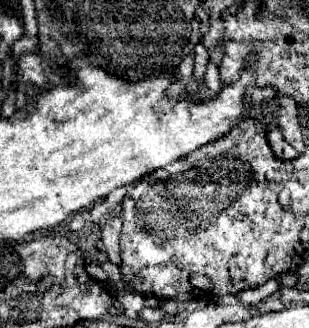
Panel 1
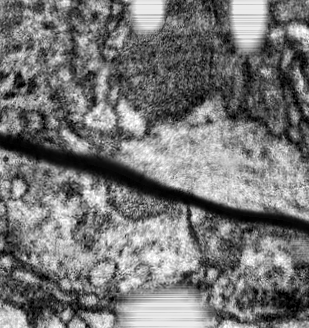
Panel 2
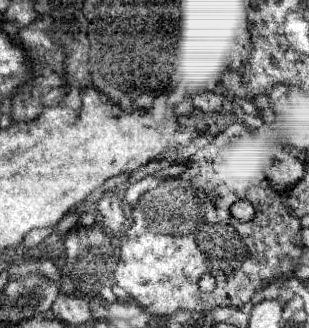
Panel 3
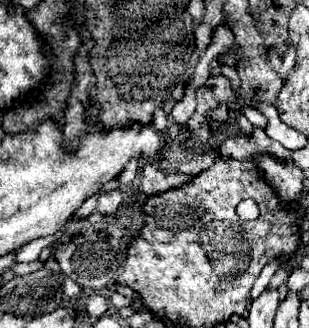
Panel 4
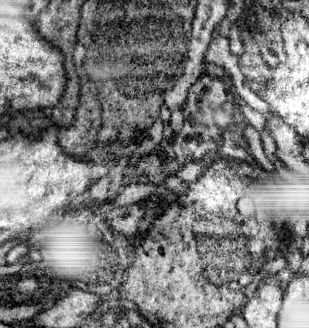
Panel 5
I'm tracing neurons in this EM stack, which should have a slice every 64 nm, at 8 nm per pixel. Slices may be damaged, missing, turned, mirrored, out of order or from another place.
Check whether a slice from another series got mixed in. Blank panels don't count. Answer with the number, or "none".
none

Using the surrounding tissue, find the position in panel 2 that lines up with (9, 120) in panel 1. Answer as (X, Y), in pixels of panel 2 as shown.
(292, 139)

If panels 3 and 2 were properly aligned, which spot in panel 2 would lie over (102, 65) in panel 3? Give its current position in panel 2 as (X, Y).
(201, 77)

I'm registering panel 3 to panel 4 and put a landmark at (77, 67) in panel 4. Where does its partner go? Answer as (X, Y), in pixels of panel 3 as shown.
(75, 72)

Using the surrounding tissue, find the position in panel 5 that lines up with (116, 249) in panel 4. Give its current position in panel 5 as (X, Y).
(115, 250)

